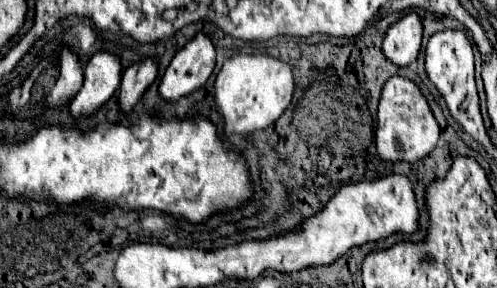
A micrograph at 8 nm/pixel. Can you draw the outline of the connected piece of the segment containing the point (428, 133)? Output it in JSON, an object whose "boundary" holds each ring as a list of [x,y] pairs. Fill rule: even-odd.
{"boundary":[[[393,75],[383,83],[379,97],[379,115],[375,143],[383,161],[407,161],[415,163],[429,155],[439,141],[439,123],[419,87],[405,75]],[[405,97],[405,99],[403,99]],[[413,111],[413,113],[411,113]]]}

